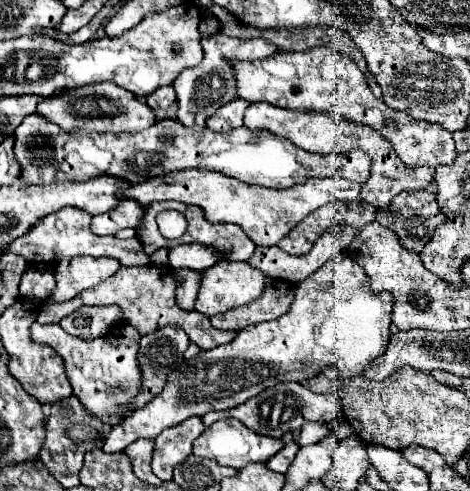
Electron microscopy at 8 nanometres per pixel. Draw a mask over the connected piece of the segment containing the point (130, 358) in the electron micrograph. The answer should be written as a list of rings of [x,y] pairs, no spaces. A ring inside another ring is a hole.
[[[39,324],[31,326],[33,342],[51,346],[65,362],[65,374],[71,382],[73,394],[85,404],[87,410],[103,418],[109,426],[121,422],[121,406],[125,406],[141,388],[139,366],[137,366],[137,348],[139,348],[139,332],[129,324],[119,324],[113,334],[101,336],[95,340],[81,340],[77,336],[67,334],[59,324]]]

